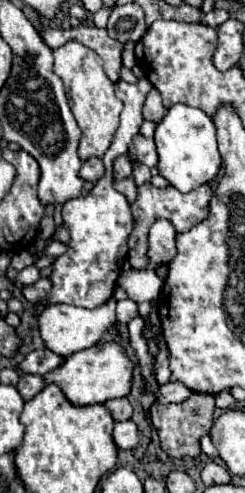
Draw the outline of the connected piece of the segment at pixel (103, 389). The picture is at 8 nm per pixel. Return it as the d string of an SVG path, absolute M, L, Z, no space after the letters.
M104 342L104 344L96 344L92 348L74 352L70 358L66 358L66 362L62 366L58 366L54 372L46 374L44 380L46 380L46 384L58 382L58 386L62 386L62 392L66 394L66 398L70 402L74 402L76 406L88 406L88 404L104 404L112 398L128 396L128 392L132 388L132 370L134 370L134 364L132 364L130 356L126 354L126 350L116 342Z

